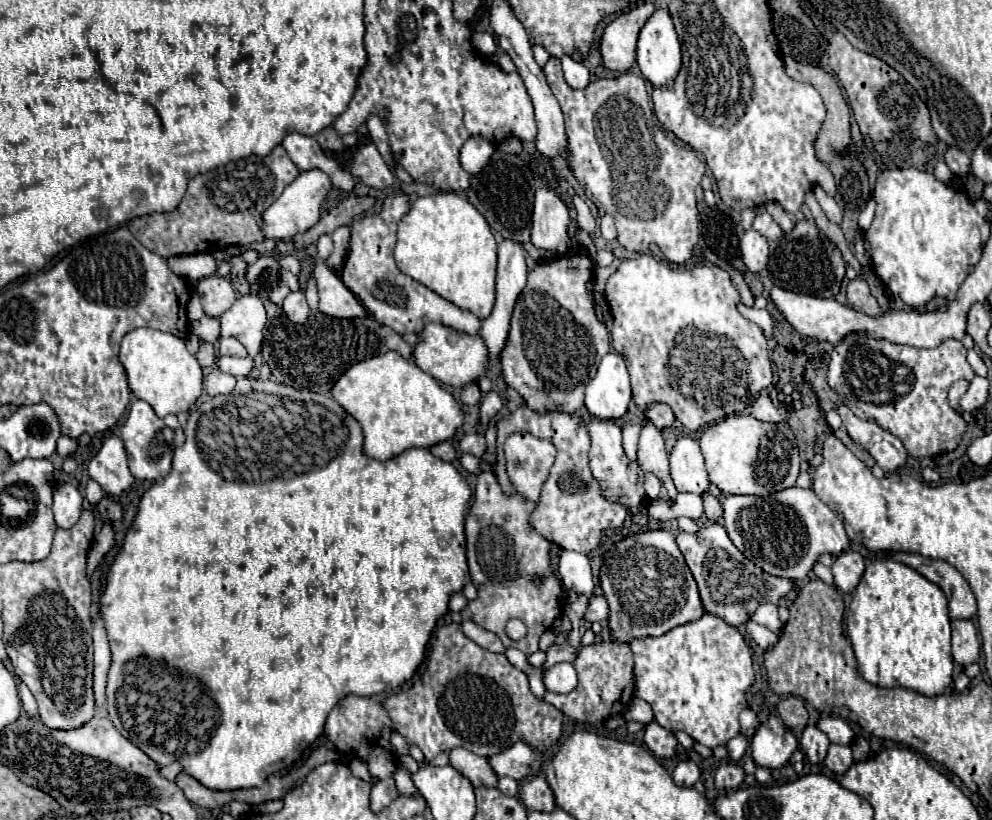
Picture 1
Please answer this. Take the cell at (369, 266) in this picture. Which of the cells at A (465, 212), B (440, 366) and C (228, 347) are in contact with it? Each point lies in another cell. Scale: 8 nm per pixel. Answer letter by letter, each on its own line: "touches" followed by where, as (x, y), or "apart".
A: touches (421, 282)
B: touches (448, 326)
C: apart

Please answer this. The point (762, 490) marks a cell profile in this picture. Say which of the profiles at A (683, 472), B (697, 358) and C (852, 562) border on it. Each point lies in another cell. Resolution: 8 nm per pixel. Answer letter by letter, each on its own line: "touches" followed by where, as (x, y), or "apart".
A: touches (704, 459)
B: touches (721, 418)
C: apart

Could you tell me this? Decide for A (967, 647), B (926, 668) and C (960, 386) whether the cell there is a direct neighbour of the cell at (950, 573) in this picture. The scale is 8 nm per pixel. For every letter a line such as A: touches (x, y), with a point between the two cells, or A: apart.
A: touches (963, 618)
B: touches (927, 580)
C: apart

